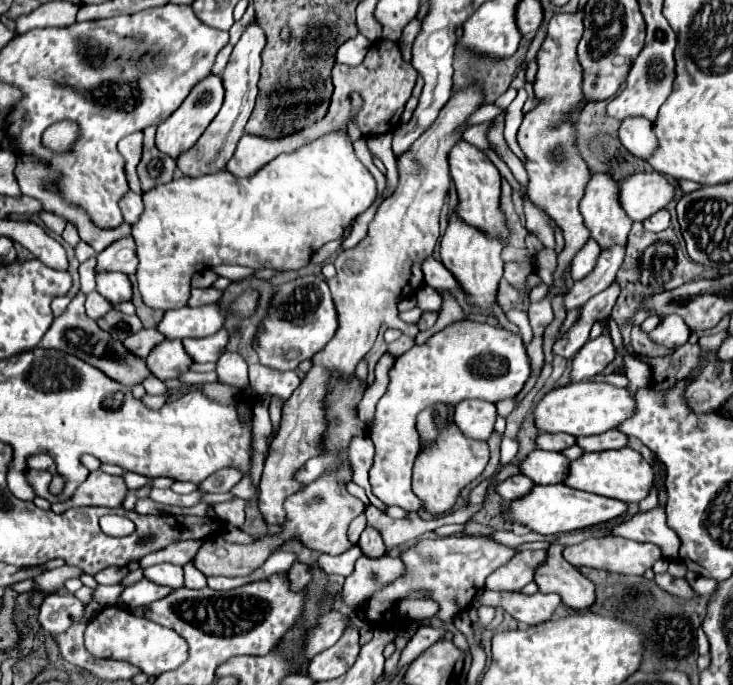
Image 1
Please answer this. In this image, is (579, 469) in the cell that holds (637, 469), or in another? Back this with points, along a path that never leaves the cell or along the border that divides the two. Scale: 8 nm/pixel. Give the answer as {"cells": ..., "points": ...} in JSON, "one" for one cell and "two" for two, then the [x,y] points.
{"cells":"one","points":[[634,472]]}

